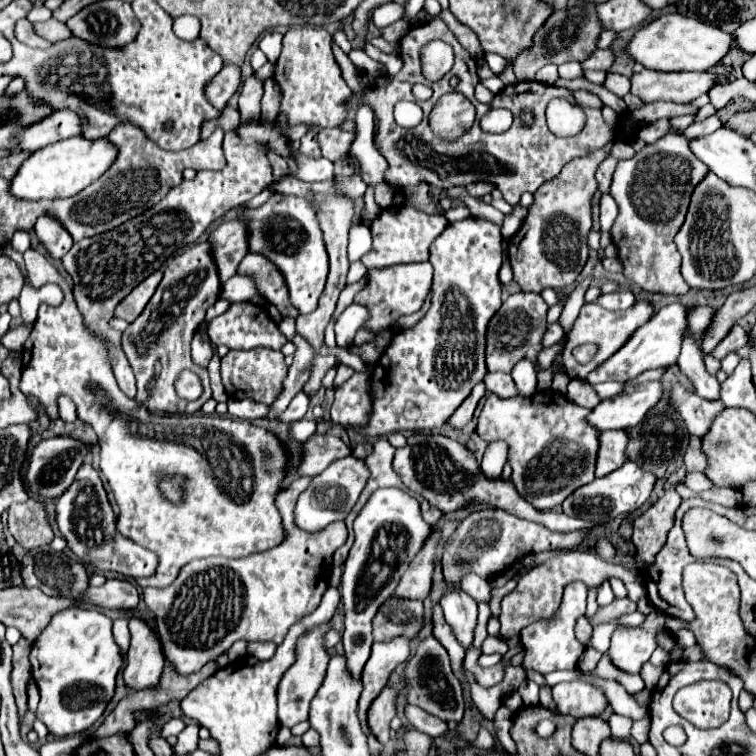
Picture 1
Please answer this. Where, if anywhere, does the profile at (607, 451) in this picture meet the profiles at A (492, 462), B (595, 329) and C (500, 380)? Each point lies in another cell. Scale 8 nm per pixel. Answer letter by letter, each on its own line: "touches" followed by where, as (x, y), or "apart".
A: apart
B: apart
C: apart

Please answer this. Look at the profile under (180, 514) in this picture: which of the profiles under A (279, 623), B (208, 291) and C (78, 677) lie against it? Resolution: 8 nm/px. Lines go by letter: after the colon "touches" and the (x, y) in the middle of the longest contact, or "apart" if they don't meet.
A: touches (229, 557)
B: touches (161, 412)
C: apart

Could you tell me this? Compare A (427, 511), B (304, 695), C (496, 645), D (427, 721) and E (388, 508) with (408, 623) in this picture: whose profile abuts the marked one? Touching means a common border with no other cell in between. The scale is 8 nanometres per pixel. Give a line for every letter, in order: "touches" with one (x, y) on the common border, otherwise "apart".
A: apart
B: apart
C: apart
D: apart
E: touches (374, 616)

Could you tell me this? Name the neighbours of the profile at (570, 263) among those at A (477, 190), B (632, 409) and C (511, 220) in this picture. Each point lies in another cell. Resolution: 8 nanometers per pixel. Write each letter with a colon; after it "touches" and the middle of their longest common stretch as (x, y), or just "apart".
A: apart
B: apart
C: touches (520, 224)

